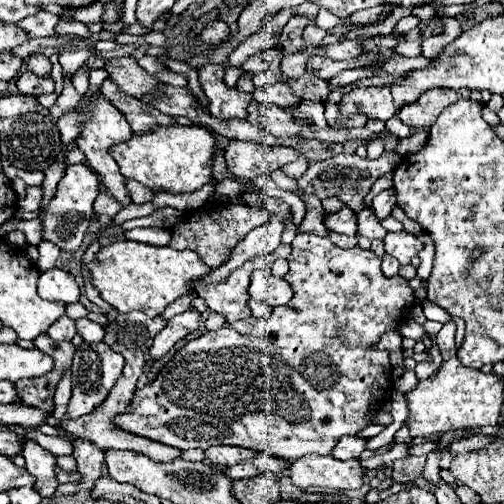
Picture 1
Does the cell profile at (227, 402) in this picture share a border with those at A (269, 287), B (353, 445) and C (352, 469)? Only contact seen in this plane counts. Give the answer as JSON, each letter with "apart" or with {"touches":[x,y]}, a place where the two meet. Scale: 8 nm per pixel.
{"A":{"touches":[292,293]},"B":{"touches":[339,439]},"C":{"touches":[309,454]}}

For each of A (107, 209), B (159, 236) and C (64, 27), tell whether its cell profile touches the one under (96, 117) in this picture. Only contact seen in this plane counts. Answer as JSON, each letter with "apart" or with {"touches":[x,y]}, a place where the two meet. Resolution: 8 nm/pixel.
{"A":{"touches":[113,195]},"B":"apart","C":"apart"}

